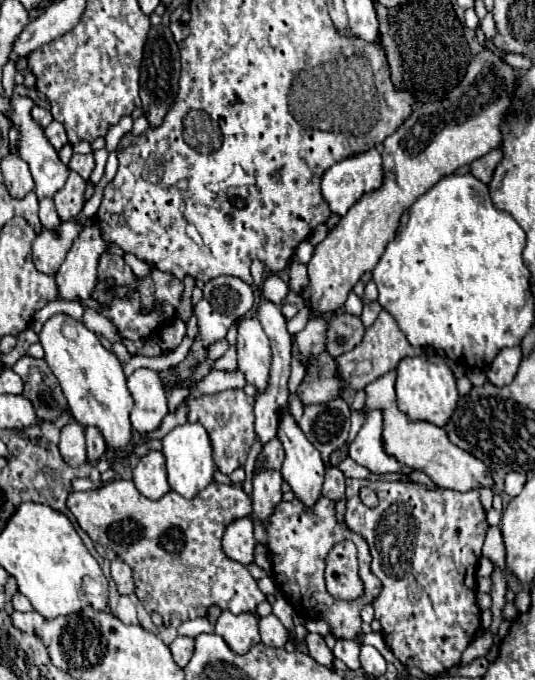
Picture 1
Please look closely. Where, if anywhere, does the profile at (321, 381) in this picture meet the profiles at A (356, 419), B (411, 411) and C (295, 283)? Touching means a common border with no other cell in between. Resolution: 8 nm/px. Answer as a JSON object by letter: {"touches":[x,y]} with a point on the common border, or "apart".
{"A":"apart","B":"apart","C":"apart"}

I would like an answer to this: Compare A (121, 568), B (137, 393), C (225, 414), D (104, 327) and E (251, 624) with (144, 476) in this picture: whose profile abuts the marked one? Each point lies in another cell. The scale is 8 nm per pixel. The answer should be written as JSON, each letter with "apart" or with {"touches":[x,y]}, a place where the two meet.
{"A":"apart","B":"apart","C":"apart","D":"apart","E":"apart"}

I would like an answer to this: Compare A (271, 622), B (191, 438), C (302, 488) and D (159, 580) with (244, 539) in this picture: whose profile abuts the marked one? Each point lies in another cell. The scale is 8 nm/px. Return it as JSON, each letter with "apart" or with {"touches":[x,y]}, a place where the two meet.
{"A":"apart","B":"apart","C":"apart","D":{"touches":[221,544]}}

